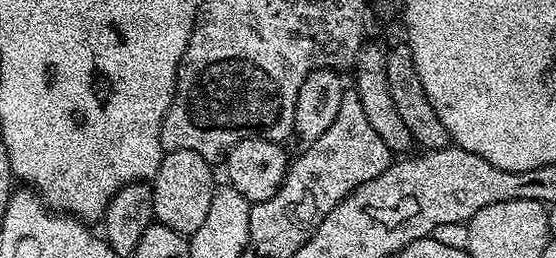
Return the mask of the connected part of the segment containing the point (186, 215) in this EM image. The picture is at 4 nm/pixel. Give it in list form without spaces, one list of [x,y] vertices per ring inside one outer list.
[[[188,149],[165,152],[160,169],[154,175],[154,217],[168,229],[191,237],[200,229],[211,208],[212,195],[216,188],[211,164],[200,153]]]

